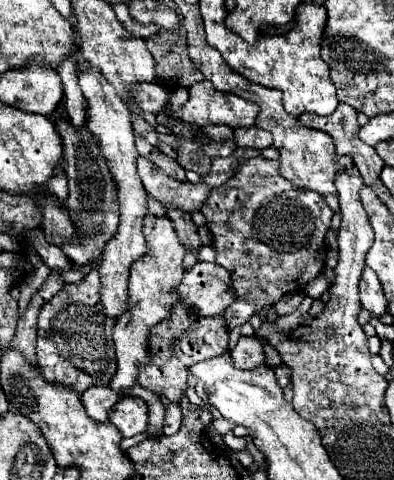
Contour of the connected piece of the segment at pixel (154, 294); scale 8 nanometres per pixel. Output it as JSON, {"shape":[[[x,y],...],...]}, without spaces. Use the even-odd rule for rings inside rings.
{"shape":[[[147,212],[147,220],[143,222],[143,234],[147,240],[147,252],[131,266],[129,276],[129,292],[131,292],[131,304],[127,306],[127,312],[119,316],[113,332],[115,352],[117,352],[117,374],[111,380],[111,388],[119,394],[123,394],[123,388],[129,388],[137,380],[137,370],[141,364],[149,362],[149,348],[147,338],[149,330],[159,322],[169,318],[171,306],[177,302],[177,286],[183,278],[183,256],[185,246],[175,234],[175,228],[171,220],[163,216],[153,216]]]}

